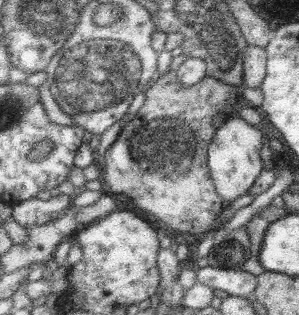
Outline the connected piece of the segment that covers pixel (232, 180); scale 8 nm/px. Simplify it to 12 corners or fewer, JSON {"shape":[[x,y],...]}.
{"shape":[[229,116],[208,149],[224,206],[248,194],[265,167],[262,132]]}

